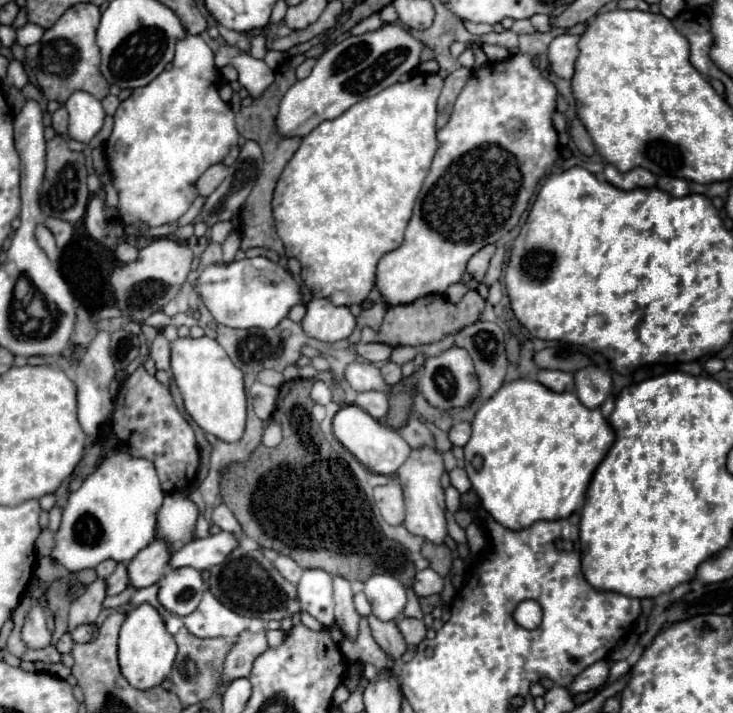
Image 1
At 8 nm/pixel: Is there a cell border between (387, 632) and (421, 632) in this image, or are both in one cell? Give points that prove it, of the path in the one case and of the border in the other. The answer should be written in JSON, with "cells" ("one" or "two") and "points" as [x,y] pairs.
{"cells":"two","points":[[398,621],[399,629],[401,630],[401,633],[403,634],[403,637],[405,638],[405,641],[408,643],[408,646],[410,648]]}

